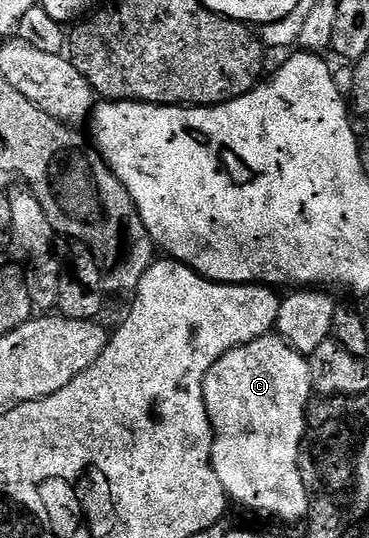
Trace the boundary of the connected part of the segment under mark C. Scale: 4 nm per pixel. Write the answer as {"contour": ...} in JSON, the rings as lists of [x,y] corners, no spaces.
{"contour":[[[278,333],[262,335],[249,345],[234,347],[203,382],[203,396],[209,413],[213,442],[211,464],[232,500],[243,507],[276,515],[279,519],[307,519],[307,494],[299,472],[299,452],[307,431],[307,408],[313,399],[308,356],[297,353]]]}

